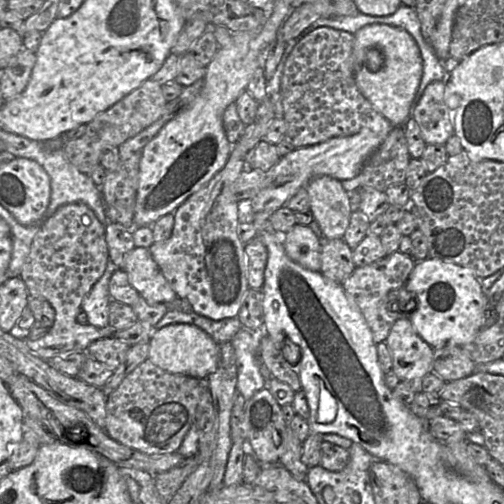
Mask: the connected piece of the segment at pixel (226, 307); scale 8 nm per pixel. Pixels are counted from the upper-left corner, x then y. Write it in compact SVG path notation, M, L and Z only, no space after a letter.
M234 144L224 168L173 212L170 238L148 248L177 297L186 300L194 313L216 321L237 317L250 288L245 244L237 235L238 202L231 192L232 184L245 169L245 156Z

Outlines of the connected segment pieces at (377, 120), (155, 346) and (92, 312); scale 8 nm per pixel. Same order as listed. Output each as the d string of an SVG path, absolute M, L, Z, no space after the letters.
M320 27L304 37L287 59L281 79L281 96L286 122L286 136L276 145L280 158L296 148L304 148L331 138L351 136L370 130L383 140L394 126L378 113L359 91L354 78L354 35L328 27Z
M170 324L153 330L149 341L148 359L172 374L207 378L218 366L219 345L206 332L194 325Z
M110 260L102 276L92 286L90 291L82 300L82 309L87 314L87 323L98 328L104 328L109 325L108 307L111 300L108 285L113 272L118 267Z

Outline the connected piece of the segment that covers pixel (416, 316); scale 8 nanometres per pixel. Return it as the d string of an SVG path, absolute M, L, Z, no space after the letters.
M426 258L422 261L416 261L404 285L405 291L413 294L417 301L415 310L408 312L408 319L411 321L417 334L433 349L447 346L463 347L476 338L484 324L487 307L487 296L481 286L483 279L476 276L470 268L437 258Z

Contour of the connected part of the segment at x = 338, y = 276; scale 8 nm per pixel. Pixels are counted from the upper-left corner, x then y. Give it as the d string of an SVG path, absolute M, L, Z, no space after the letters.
M321 239L321 273L340 284L356 268L353 262L353 250L341 239Z

